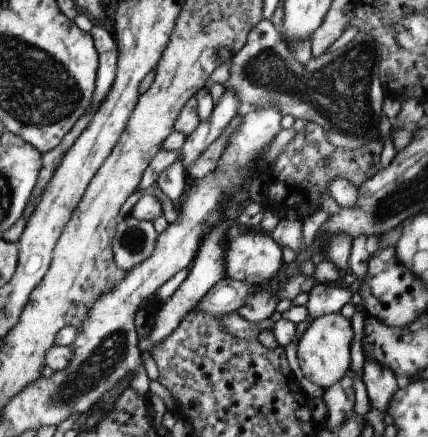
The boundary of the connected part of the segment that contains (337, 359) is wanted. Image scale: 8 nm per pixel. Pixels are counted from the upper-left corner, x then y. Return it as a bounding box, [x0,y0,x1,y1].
[297,312,354,392]

